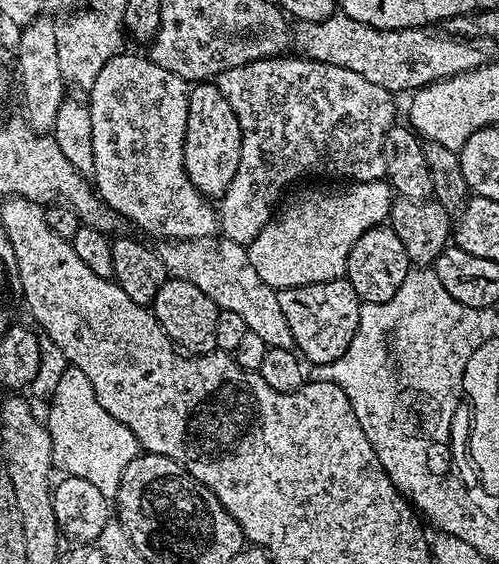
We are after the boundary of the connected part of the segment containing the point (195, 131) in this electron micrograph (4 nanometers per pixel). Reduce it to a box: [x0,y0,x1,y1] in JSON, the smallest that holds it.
[183,81,241,200]

